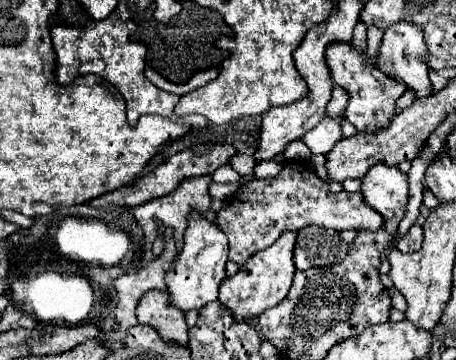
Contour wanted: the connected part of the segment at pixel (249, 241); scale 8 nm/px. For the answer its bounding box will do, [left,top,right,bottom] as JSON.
[215,162,385,266]

